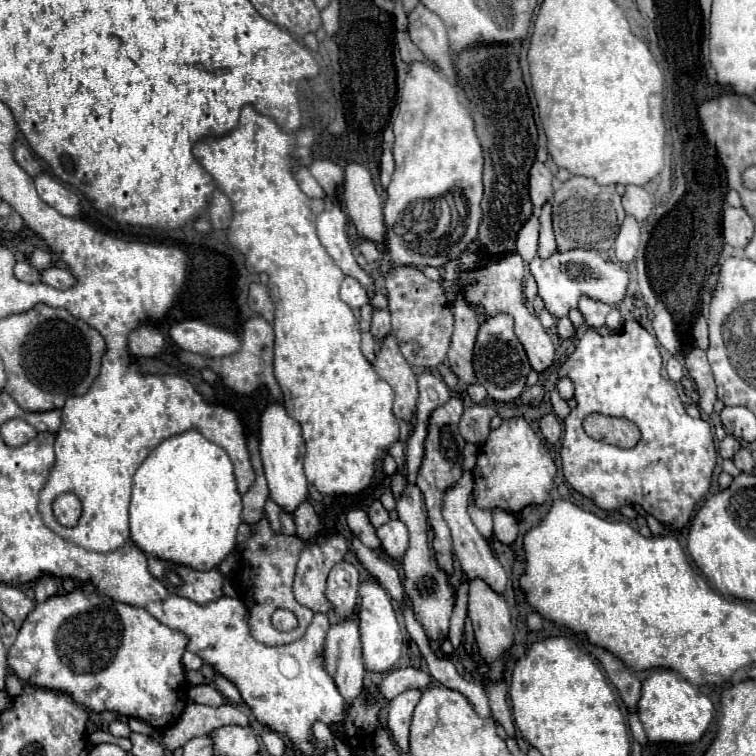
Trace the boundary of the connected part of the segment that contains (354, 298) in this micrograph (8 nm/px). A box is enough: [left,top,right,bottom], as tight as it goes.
[341,277,369,309]

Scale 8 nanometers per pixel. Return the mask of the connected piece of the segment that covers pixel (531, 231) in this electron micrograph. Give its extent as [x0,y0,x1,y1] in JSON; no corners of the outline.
[517,217,539,263]

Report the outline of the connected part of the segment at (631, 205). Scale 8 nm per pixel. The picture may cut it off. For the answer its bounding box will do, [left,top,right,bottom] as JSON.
[623,185,653,223]

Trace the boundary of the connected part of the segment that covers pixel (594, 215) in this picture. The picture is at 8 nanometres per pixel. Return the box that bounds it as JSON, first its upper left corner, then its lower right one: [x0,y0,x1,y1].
[553,177,625,253]

